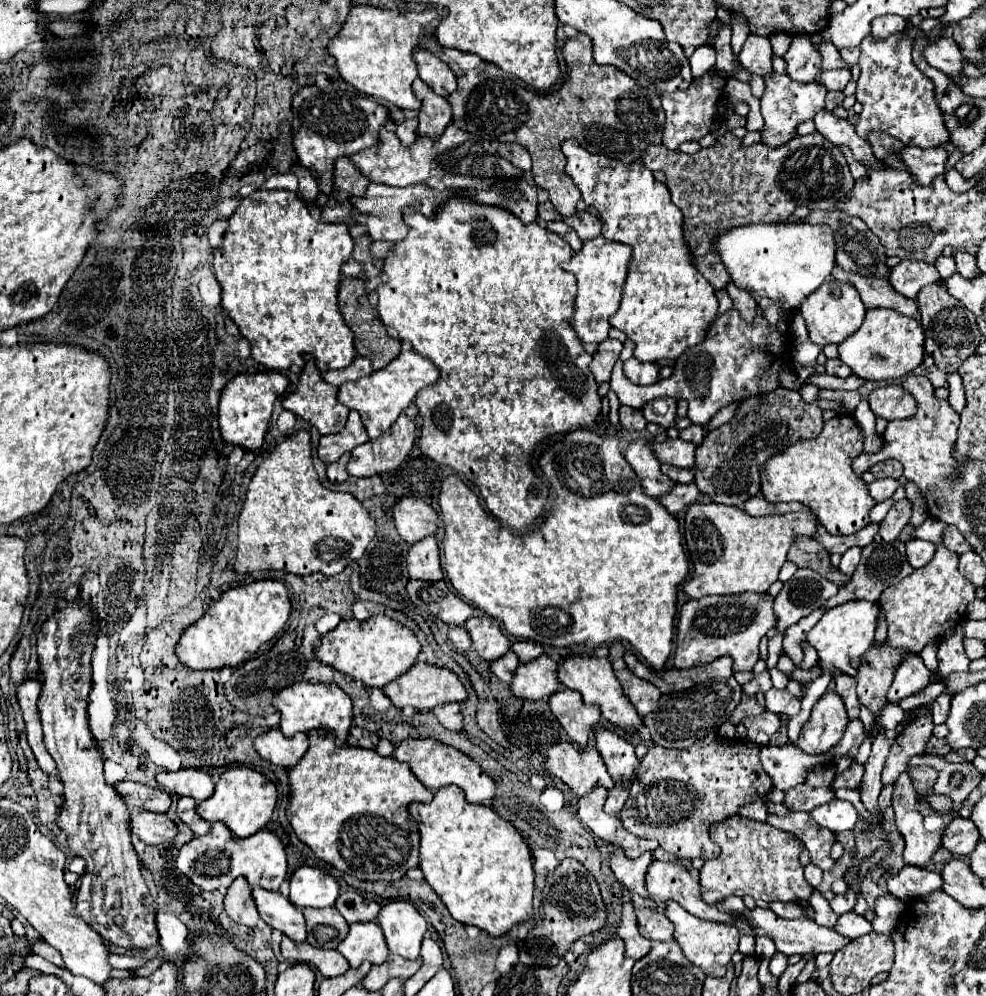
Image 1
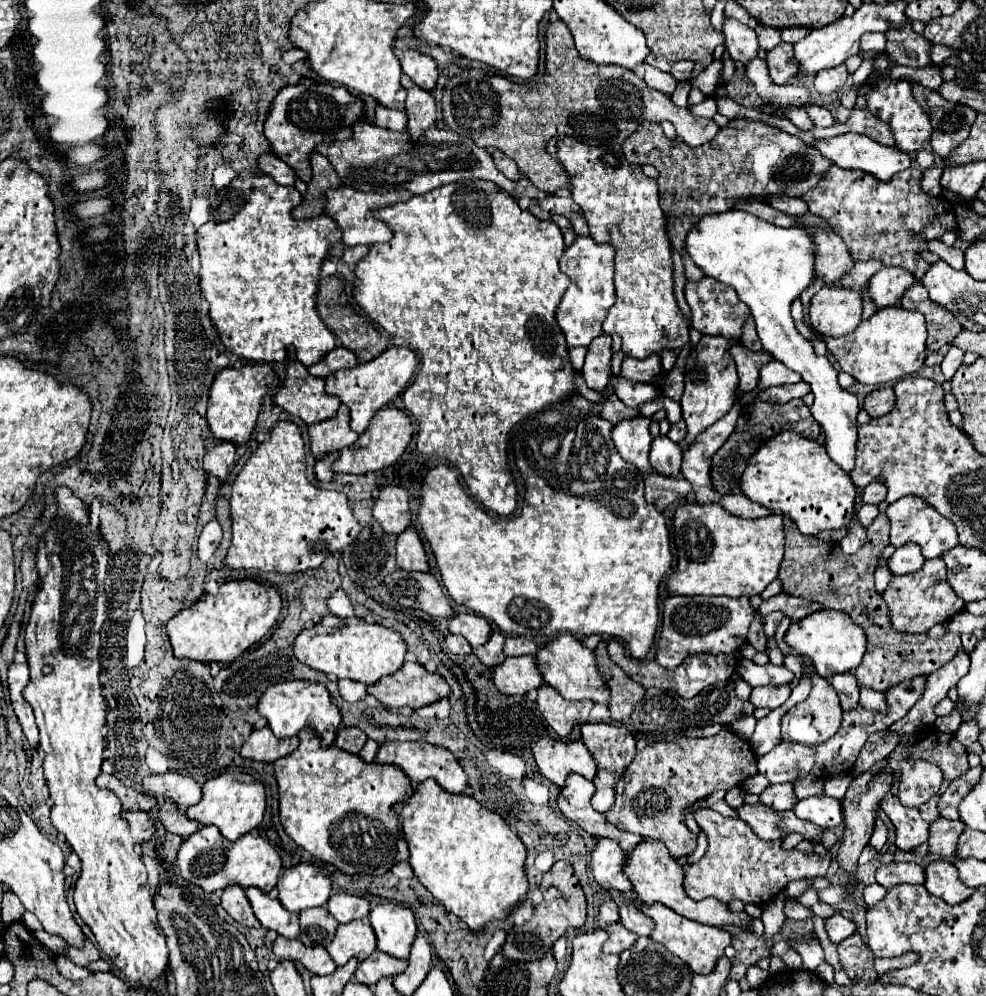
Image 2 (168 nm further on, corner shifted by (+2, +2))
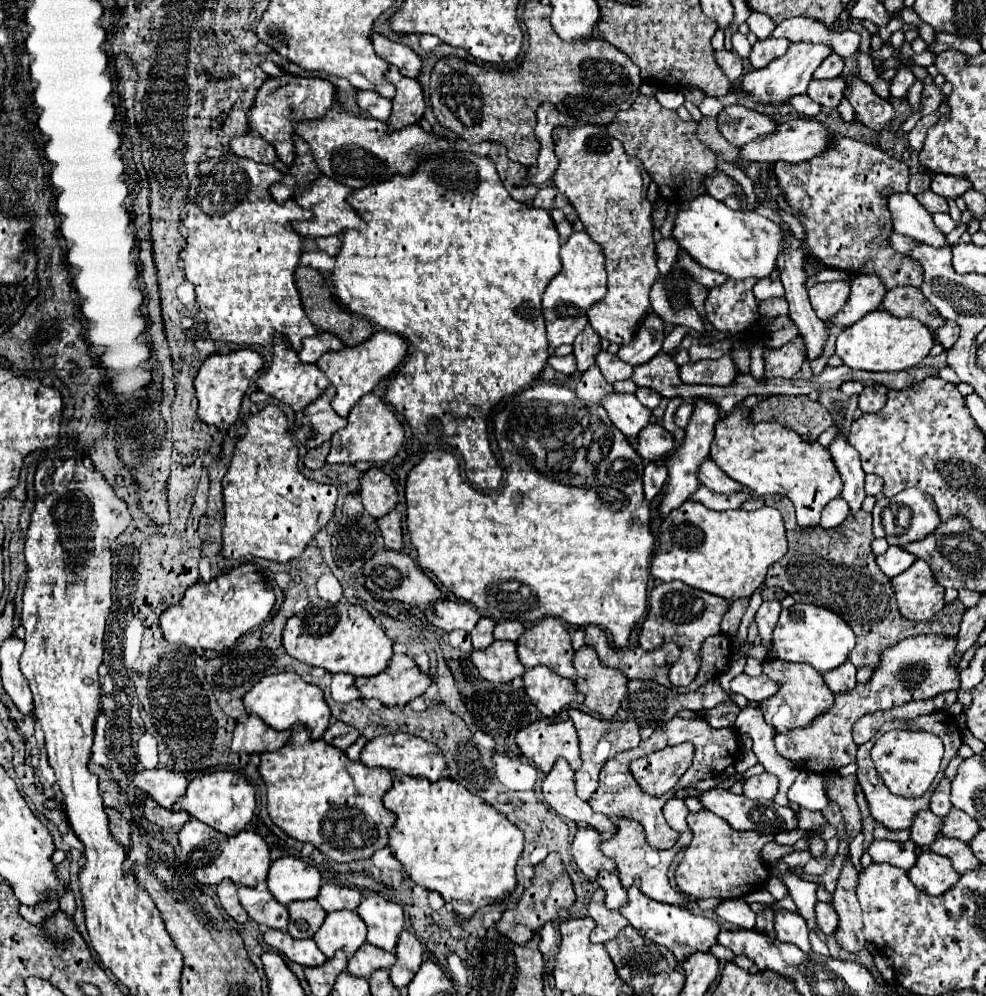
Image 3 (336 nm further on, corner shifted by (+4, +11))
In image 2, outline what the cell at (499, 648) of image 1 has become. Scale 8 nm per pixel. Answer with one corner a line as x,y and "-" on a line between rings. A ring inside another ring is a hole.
457,614
449,620
449,632
465,636
473,648
487,642
491,630
489,622
477,614

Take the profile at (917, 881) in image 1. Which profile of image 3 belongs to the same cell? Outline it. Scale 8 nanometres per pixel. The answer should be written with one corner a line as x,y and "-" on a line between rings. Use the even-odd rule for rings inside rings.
873,841
867,849
873,863
889,863
899,869
911,869
917,861
913,841
895,843
895,841

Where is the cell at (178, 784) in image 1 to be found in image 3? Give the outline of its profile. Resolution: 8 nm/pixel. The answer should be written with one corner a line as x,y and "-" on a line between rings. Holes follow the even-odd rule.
149,769
133,777
133,785
141,791
147,791
161,807
173,807
179,797
185,795
189,781
175,771
167,769

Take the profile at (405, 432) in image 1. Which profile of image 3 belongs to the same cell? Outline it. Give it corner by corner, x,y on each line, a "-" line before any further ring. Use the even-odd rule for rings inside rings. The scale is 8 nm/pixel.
369,393
357,401
347,417
347,427
337,431
331,437
331,451
327,455
327,463
357,463
357,461
389,461
403,445
405,431
397,415
389,409
389,405
377,395

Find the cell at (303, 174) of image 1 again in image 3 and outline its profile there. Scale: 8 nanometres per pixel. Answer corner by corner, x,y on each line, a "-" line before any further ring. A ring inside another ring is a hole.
247,133
247,135
243,135
243,137
231,139
231,151
237,153
239,157
253,159
255,163
273,165
275,161
279,161
273,145
269,145
267,141
263,141
263,139
261,139
259,135
255,135
255,133

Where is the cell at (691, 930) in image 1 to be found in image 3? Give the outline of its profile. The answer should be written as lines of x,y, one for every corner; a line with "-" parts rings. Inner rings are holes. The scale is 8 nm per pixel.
637,885
629,887
629,903
625,907
621,907
621,915
627,917
629,925
639,929
647,939
671,949
675,953
677,961
685,961
685,957
699,953
699,951
711,951
711,947
717,943
717,935
721,931
717,921
699,917
683,907
653,901
649,897
645,897

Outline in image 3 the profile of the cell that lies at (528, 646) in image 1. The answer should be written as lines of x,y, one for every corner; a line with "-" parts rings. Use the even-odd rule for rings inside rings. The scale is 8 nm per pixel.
501,621
495,627
495,639
503,639
503,641
517,641
523,635
525,627
519,621

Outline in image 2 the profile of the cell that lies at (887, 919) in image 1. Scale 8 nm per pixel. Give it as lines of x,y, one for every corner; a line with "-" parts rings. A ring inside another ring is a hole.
877,882
867,884
867,886
863,888
863,898
865,898
867,906
873,906
873,904
877,904
879,900
883,900
883,898
885,898
885,894
887,894
887,890
885,890
885,888
881,888

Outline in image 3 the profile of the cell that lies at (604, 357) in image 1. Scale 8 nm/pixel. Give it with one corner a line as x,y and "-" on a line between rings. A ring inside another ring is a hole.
587,325
573,343
573,353
577,361
577,371
587,371
591,365
595,365
595,357
601,351
601,337
593,331
591,325

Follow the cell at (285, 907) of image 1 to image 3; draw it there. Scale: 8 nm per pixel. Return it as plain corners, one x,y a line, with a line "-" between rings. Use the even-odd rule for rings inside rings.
239,887
239,899
253,921
265,923
271,929
287,931
289,909
277,903
275,897
267,889
259,891
255,887

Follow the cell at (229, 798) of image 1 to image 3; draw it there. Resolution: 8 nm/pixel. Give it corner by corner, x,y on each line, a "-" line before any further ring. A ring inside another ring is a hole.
213,771
213,773
205,773
201,777
195,777
187,787
185,797
181,797
173,805
173,809
187,811
193,819
203,821
225,835
237,835
253,819
255,789
243,775
237,775
233,771

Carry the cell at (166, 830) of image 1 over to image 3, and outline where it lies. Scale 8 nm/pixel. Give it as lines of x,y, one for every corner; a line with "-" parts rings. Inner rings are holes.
107,809
107,815
109,815
109,829
111,829
111,835
121,843
125,845
125,849
131,847
131,821
117,809

